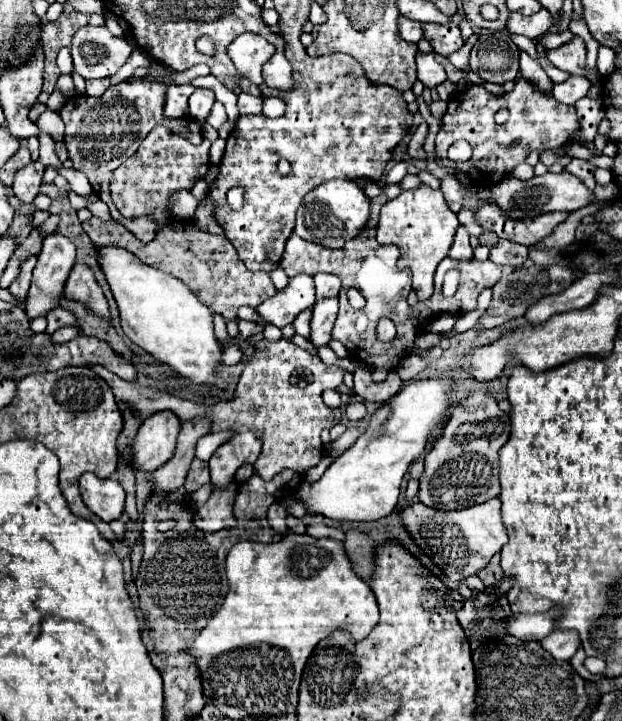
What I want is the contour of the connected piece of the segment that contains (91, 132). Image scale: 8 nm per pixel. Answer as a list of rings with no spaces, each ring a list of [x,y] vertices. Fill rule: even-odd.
[[[131,81],[131,83],[117,83],[111,85],[101,97],[87,97],[87,95],[75,95],[69,97],[61,111],[65,111],[65,145],[69,151],[69,157],[73,161],[73,167],[77,171],[83,171],[93,185],[93,191],[103,199],[107,205],[111,205],[111,193],[109,193],[109,181],[111,173],[129,159],[139,143],[145,139],[145,135],[155,125],[165,125],[173,133],[183,135],[191,143],[201,143],[201,125],[195,119],[169,119],[161,111],[165,95],[165,83],[155,81]]]

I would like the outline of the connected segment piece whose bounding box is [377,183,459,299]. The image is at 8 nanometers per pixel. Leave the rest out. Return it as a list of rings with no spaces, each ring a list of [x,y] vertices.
[[[421,183],[417,189],[403,191],[397,199],[383,205],[377,221],[377,241],[381,245],[395,243],[401,249],[401,267],[411,267],[413,289],[419,299],[429,299],[433,293],[433,275],[441,259],[447,257],[453,243],[453,235],[459,227],[457,215],[447,207],[439,189]]]

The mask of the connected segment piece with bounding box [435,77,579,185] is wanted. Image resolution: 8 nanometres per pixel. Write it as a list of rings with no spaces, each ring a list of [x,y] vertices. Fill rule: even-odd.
[[[517,77],[515,89],[511,93],[505,93],[501,97],[489,93],[483,85],[471,85],[465,91],[457,91],[449,99],[449,107],[445,117],[455,117],[455,121],[449,121],[449,125],[443,125],[435,139],[435,151],[443,159],[447,167],[457,167],[465,171],[467,175],[473,175],[477,185],[493,185],[501,179],[509,177],[511,171],[525,161],[525,157],[537,149],[559,149],[571,139],[573,131],[579,129],[577,111],[573,105],[557,103],[551,95],[539,93],[531,83]],[[507,107],[509,119],[503,125],[497,125],[493,121],[495,113]],[[465,139],[473,147],[473,157],[465,163],[455,163],[447,157],[447,149],[457,141]],[[513,141],[517,141],[517,147],[509,147]]]

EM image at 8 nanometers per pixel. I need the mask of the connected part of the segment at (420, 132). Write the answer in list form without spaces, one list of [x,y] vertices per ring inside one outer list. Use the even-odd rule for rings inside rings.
[[[423,121],[423,123],[415,129],[413,139],[411,139],[409,147],[407,147],[407,153],[409,153],[413,159],[421,161],[421,163],[429,163],[429,161],[427,161],[427,155],[425,155],[425,151],[423,151],[423,139],[425,139],[425,135],[427,135],[427,123]]]

